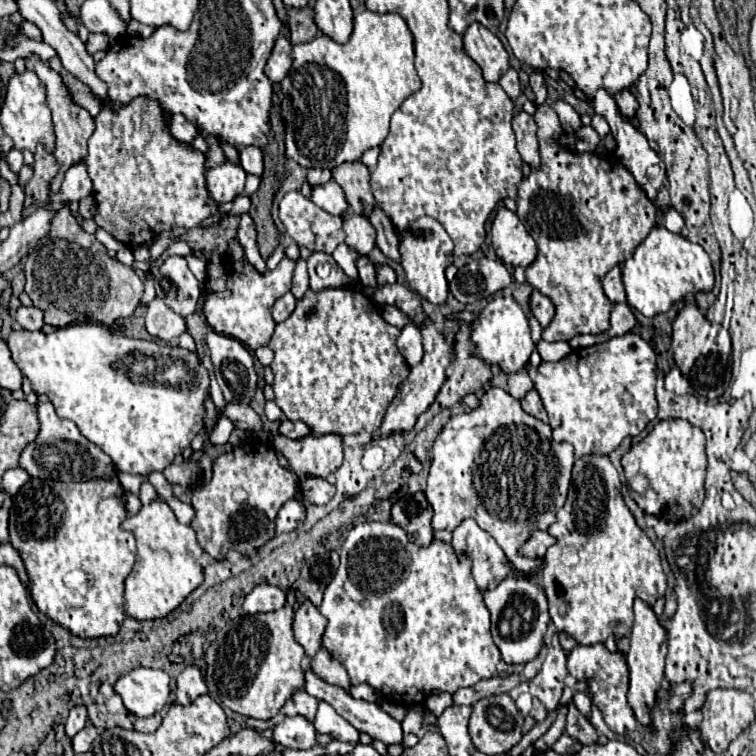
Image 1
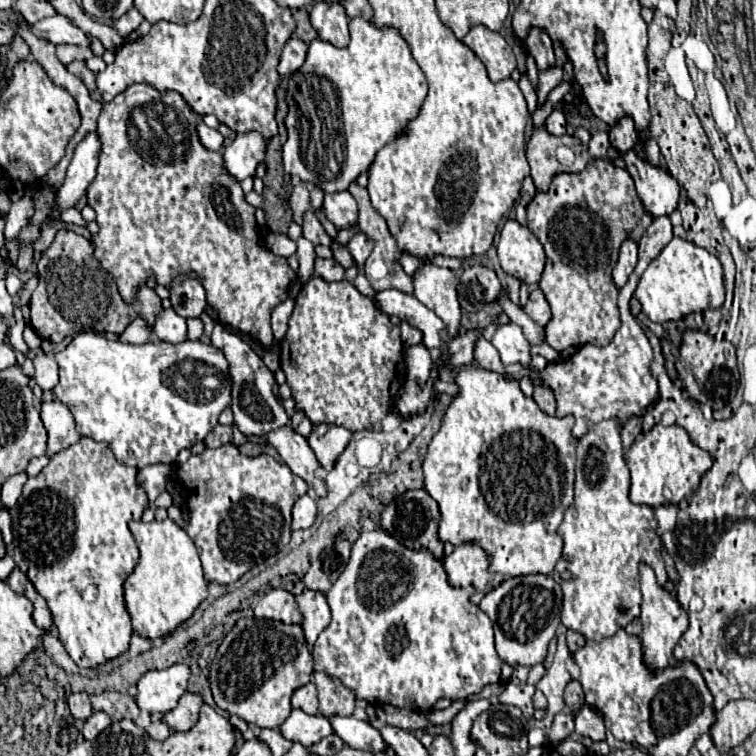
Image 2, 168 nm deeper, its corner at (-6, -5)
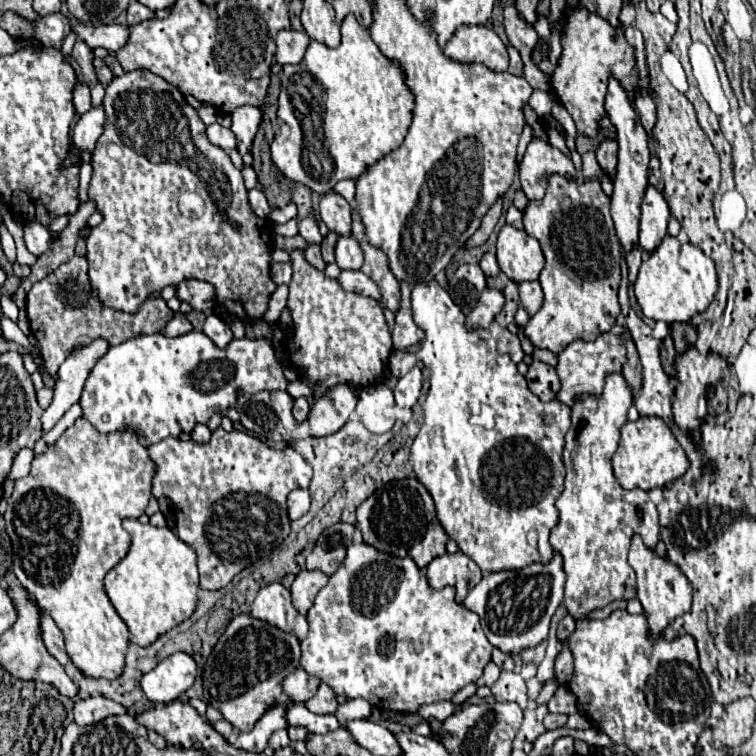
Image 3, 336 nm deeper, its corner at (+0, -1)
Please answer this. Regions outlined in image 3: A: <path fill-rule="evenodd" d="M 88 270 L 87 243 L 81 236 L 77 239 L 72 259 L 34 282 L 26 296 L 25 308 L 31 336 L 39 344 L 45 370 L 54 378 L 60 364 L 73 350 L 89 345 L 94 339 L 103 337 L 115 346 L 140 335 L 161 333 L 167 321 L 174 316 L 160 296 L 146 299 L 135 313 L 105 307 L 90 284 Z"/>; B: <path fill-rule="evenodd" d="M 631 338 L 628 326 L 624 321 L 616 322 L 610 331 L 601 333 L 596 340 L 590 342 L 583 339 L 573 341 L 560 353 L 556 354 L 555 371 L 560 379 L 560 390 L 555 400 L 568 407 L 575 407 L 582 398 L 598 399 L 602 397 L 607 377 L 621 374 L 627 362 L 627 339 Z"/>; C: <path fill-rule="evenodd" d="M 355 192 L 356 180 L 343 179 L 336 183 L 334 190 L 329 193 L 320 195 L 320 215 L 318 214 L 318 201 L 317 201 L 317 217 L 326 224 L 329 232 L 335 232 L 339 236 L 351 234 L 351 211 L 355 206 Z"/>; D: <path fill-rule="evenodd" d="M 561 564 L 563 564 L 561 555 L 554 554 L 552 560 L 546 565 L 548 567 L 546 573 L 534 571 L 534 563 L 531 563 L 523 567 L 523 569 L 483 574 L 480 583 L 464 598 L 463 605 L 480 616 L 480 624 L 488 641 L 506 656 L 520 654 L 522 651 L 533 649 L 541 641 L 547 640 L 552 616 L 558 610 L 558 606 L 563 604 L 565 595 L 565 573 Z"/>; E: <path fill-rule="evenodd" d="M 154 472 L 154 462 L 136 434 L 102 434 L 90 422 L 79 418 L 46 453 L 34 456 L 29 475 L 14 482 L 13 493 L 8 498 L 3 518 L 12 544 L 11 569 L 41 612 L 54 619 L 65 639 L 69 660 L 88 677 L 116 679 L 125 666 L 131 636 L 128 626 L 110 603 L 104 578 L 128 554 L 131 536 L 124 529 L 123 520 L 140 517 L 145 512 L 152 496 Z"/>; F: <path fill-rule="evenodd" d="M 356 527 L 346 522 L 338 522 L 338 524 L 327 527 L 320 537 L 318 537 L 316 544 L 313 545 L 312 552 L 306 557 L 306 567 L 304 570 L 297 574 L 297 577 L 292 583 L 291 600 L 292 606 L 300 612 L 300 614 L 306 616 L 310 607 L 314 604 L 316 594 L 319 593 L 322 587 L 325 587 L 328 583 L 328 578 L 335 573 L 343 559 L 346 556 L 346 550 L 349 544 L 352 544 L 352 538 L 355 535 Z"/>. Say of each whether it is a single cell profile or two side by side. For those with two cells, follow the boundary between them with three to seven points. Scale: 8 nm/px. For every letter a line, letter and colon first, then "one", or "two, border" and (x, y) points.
A: one
B: one
C: two, border (333, 190), (340, 194), (352, 207)
D: one
E: one
F: two, border (304, 569), (319, 570), (329, 577)

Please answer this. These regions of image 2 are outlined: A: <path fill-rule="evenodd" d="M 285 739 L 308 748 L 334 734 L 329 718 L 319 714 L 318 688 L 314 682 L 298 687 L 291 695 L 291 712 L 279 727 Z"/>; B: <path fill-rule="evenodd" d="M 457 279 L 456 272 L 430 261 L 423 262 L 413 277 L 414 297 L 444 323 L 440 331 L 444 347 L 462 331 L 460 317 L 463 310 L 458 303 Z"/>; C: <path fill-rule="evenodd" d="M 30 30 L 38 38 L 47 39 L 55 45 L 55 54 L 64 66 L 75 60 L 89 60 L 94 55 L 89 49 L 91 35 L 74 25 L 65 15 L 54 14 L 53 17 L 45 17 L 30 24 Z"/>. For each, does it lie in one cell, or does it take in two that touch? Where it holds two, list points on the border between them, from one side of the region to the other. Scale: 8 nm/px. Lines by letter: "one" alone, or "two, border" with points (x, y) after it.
A: two, border (291, 708), (301, 708), (307, 713), (318, 714)
B: one
C: two, border (55, 45), (70, 43), (88, 48)

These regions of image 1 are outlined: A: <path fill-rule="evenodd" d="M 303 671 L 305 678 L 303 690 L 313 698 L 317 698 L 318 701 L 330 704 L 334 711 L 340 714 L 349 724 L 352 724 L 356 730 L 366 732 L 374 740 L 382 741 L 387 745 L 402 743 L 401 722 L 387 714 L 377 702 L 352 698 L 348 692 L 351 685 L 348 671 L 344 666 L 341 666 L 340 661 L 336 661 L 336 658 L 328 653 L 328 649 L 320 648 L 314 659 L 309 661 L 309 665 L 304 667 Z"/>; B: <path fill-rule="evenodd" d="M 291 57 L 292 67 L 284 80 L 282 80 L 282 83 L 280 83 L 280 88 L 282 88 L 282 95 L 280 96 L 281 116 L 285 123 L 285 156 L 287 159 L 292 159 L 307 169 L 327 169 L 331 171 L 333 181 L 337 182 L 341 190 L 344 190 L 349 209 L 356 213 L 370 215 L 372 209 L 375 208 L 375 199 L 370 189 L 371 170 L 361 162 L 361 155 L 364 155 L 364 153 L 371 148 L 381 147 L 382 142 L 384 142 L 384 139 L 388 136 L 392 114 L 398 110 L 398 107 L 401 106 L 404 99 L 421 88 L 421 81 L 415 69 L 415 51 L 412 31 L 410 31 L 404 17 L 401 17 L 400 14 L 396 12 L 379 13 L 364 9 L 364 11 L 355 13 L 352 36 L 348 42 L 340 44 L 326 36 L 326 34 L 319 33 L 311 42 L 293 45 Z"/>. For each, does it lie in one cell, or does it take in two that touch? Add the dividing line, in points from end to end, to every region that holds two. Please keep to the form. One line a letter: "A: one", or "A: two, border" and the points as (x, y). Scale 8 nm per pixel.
A: two, border (309, 664), (310, 668), (323, 679), (332, 684), (339, 685), (347, 691)
B: two, border (360, 159), (346, 160), (338, 164), (331, 171)

